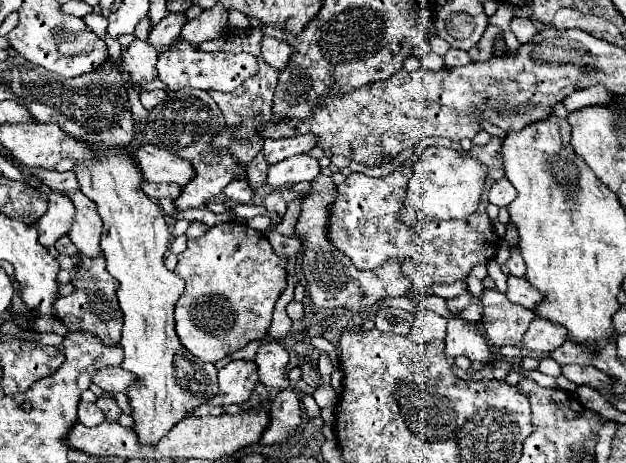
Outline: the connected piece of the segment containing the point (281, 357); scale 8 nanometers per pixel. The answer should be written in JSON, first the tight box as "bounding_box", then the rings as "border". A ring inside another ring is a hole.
{"bounding_box":[254,341,315,394],"border":[[[272,341],[272,343],[266,343],[258,349],[256,353],[256,359],[254,359],[254,365],[256,365],[256,371],[258,371],[258,381],[264,385],[264,387],[278,387],[278,389],[297,388],[301,392],[313,394],[315,389],[306,384],[303,380],[288,380],[284,377],[286,373],[286,365],[288,365],[288,351]]]}

